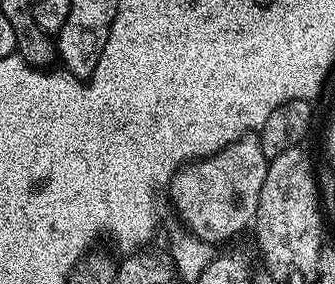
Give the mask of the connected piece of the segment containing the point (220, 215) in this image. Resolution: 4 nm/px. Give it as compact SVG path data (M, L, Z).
M250 133L245 138L226 143L225 148L214 155L206 155L203 159L194 159L185 164L173 175L173 180L167 188L167 195L173 198L173 207L182 224L203 243L218 245L233 239L245 226L252 224L257 217L259 193L263 193L263 177L267 177L269 159L263 153L261 140L256 134Z

